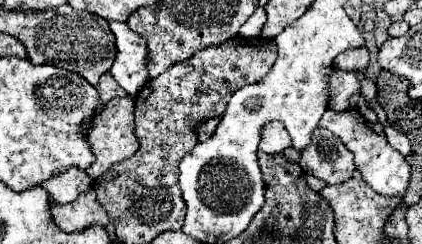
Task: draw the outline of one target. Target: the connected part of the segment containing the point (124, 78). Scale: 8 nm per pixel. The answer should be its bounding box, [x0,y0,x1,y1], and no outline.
[110,22,149,96]

